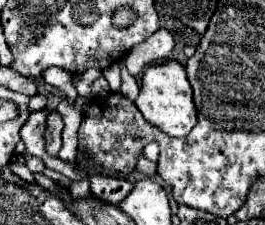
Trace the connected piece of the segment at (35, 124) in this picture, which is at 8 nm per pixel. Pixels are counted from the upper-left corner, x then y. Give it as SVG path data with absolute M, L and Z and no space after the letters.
M44 110L32 112L28 116L28 120L24 122L22 130L20 130L20 138L26 144L26 152L36 156L36 158L40 158L48 168L58 170L58 172L62 172L64 176L68 176L72 180L80 180L80 174L76 174L76 166L66 164L58 156L50 156L46 152L46 142L44 142L42 128L44 128Z

